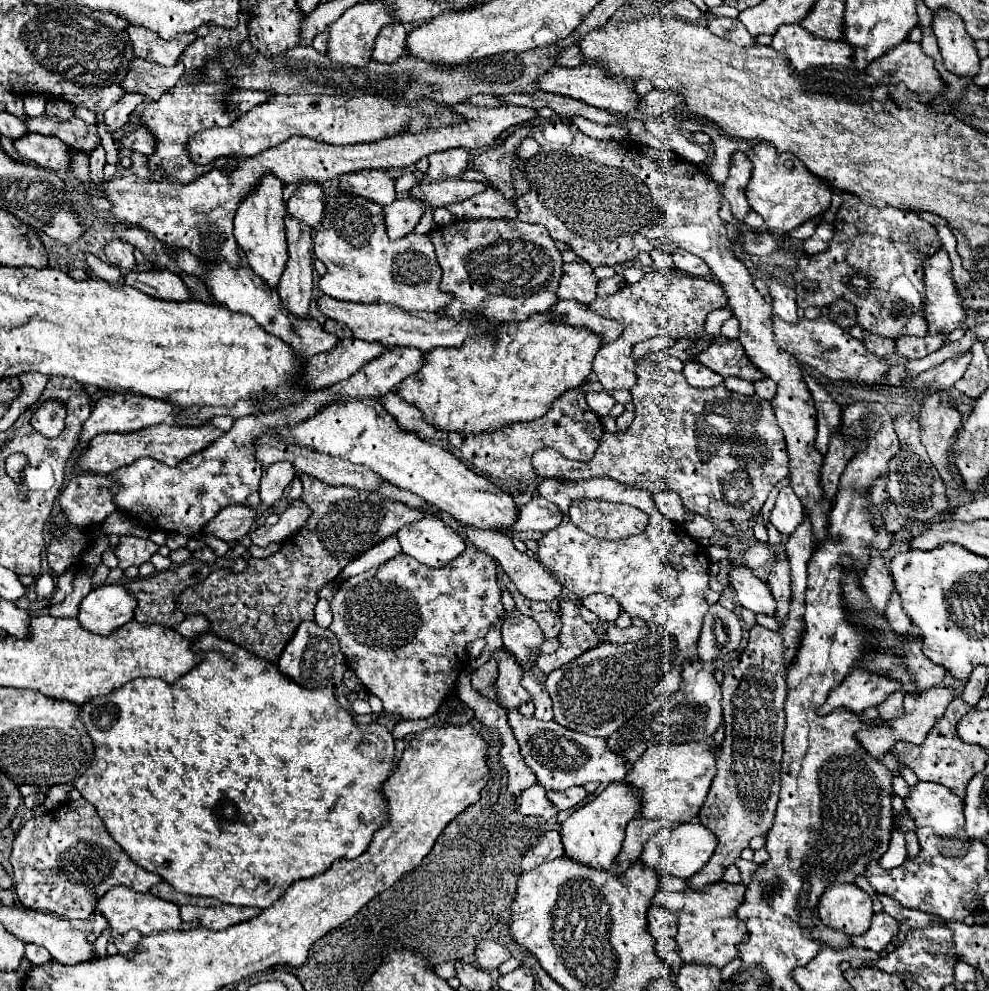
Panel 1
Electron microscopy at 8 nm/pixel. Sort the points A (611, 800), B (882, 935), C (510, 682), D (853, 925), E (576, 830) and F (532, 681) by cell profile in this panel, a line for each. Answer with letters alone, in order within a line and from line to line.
A E
B
C
D
F

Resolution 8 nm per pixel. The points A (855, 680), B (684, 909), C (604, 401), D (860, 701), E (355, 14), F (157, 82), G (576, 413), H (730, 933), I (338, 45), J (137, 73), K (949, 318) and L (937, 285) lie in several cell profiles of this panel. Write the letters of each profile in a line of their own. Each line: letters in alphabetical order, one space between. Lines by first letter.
A D
B H
C
E I
F J
G
K L

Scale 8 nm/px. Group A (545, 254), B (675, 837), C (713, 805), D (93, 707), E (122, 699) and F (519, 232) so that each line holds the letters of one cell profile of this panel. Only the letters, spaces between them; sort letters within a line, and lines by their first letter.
A F
B
C
D E

